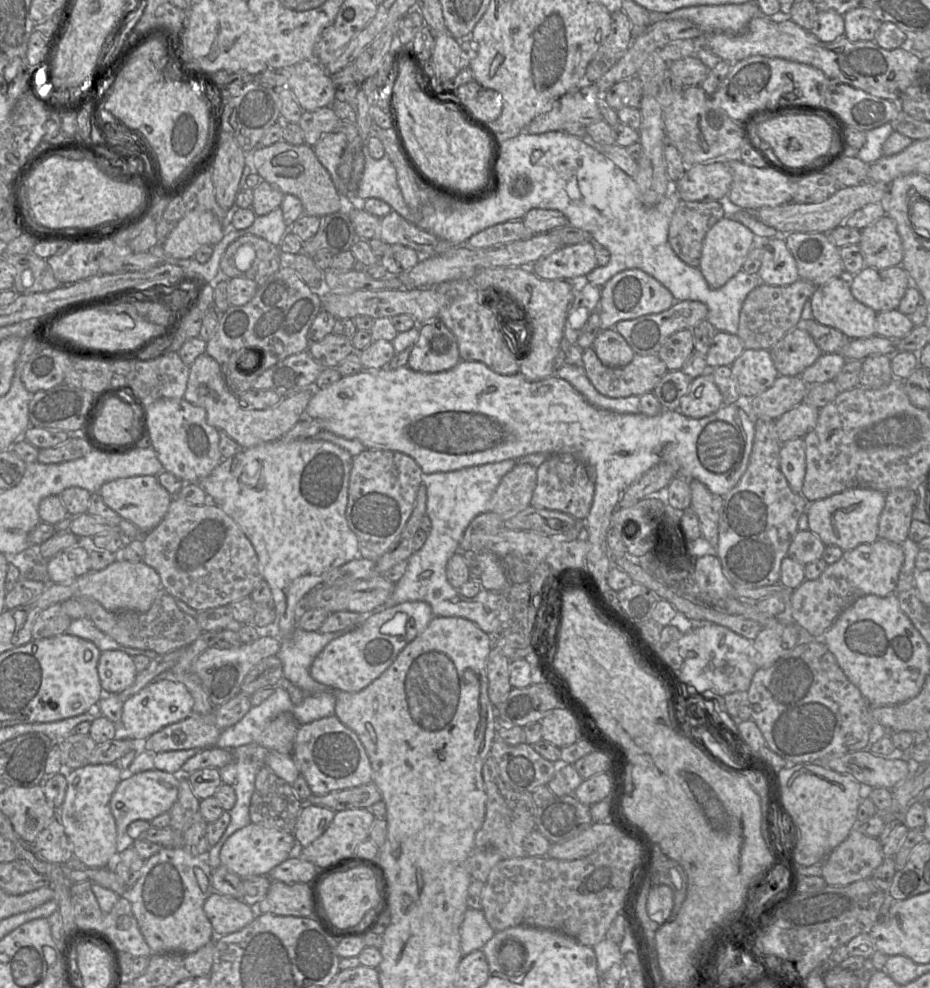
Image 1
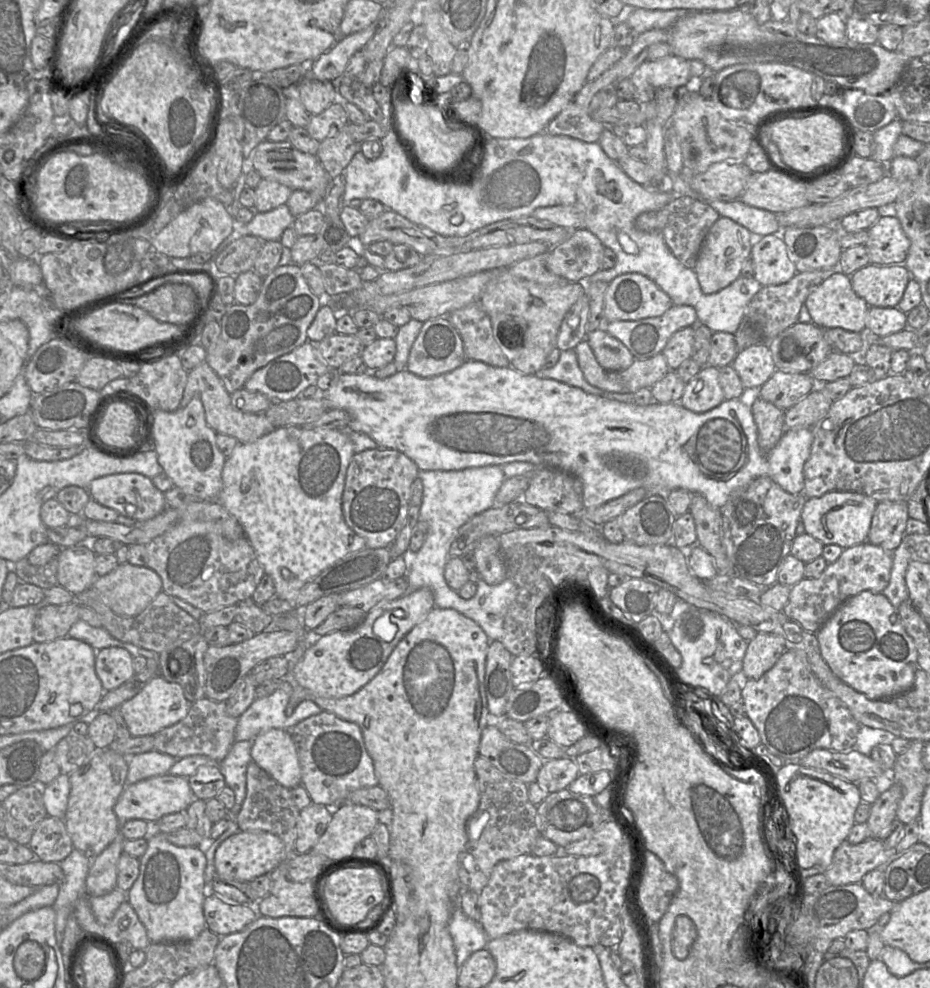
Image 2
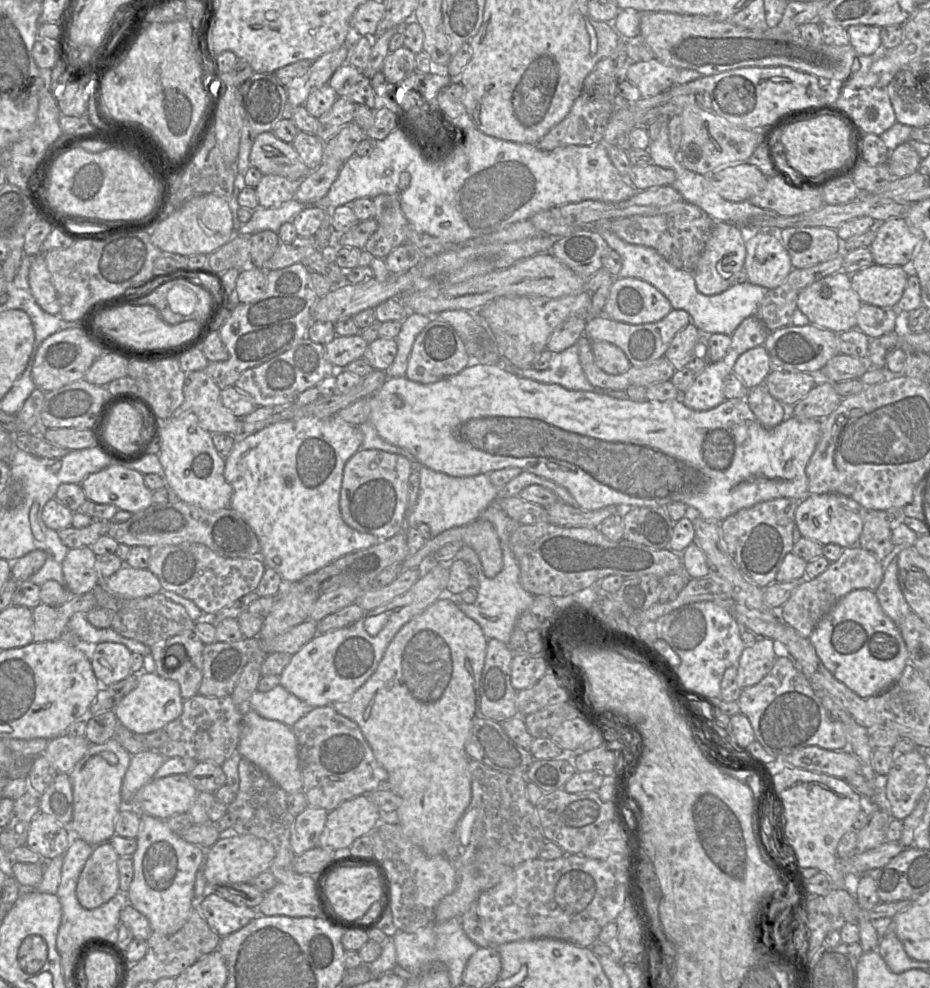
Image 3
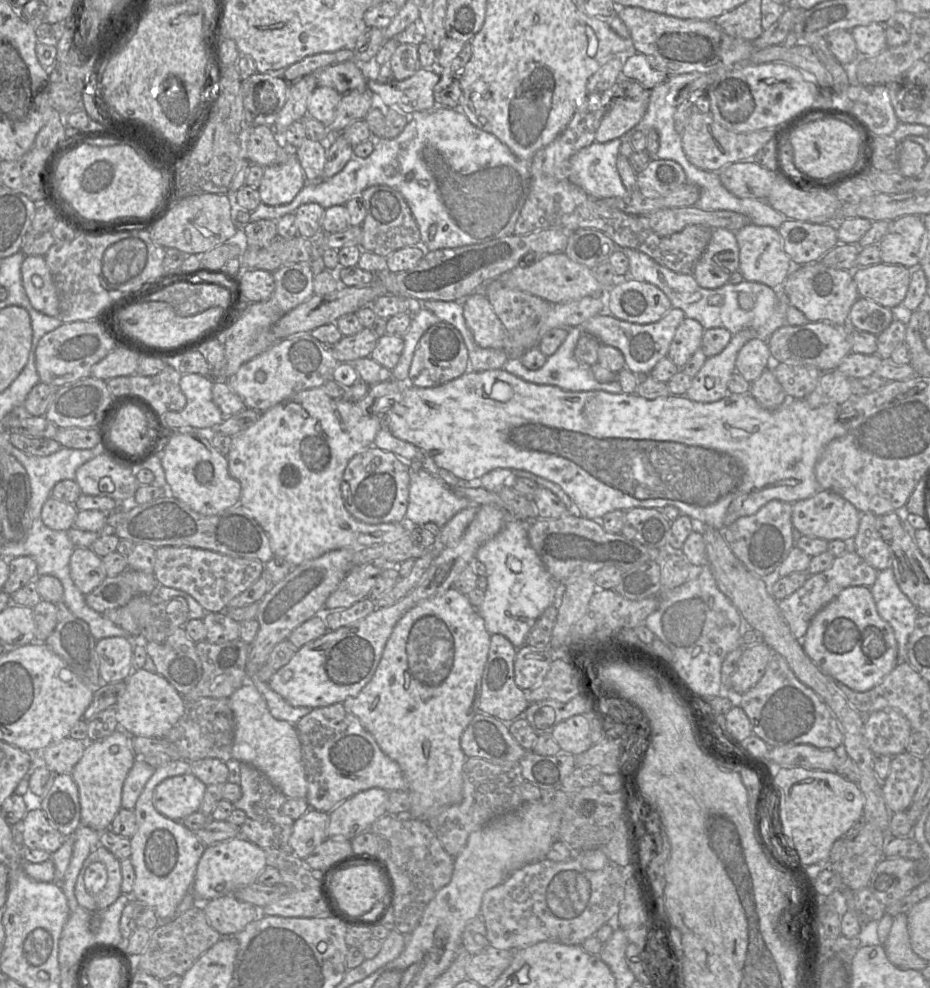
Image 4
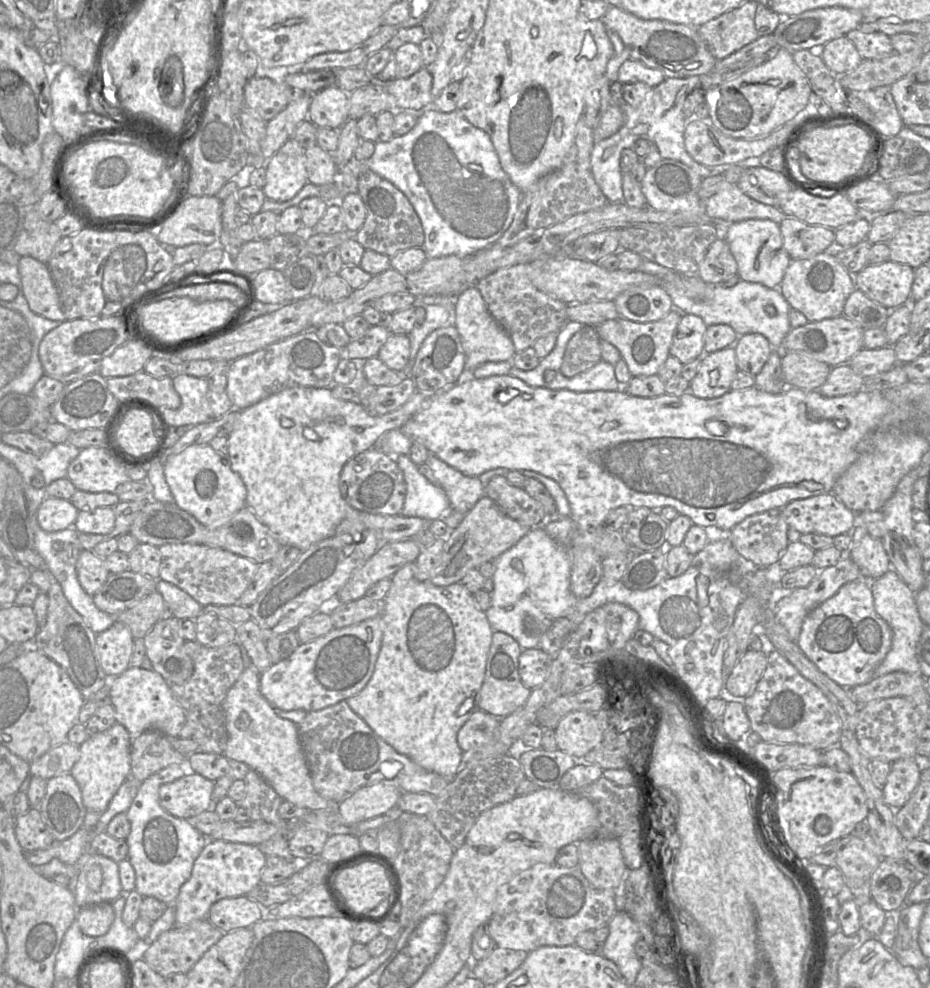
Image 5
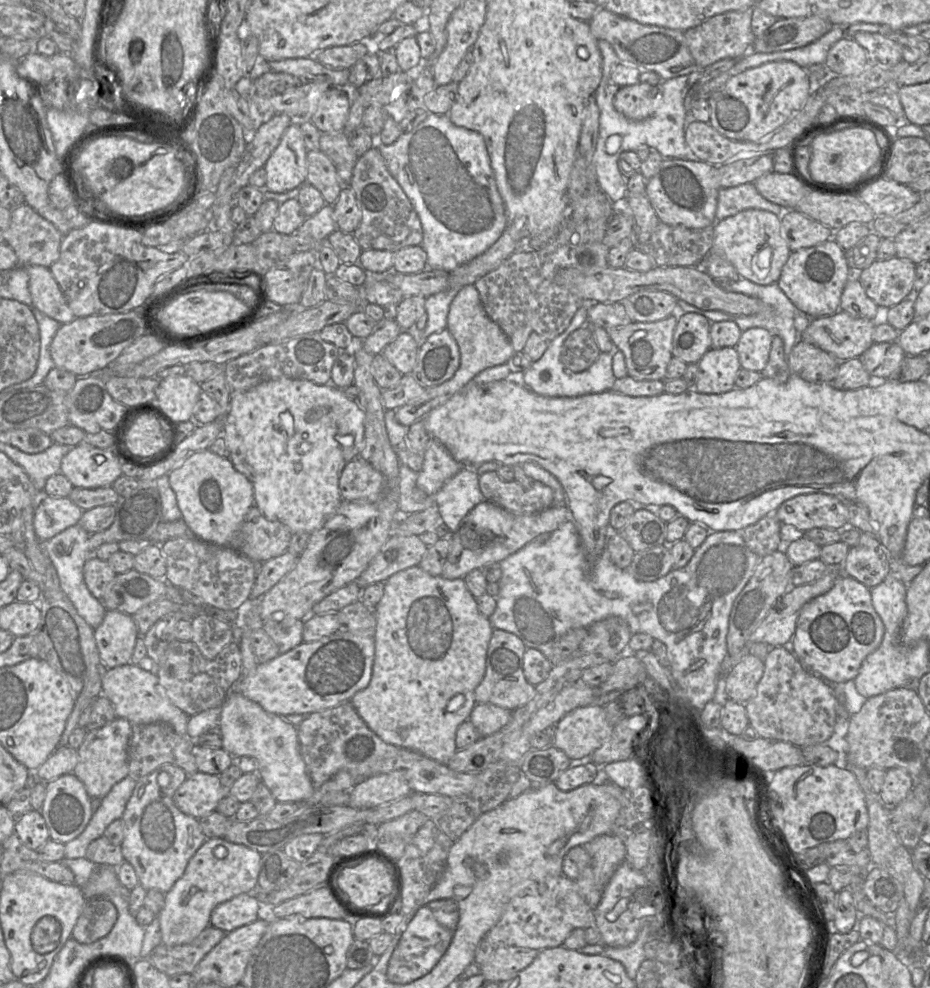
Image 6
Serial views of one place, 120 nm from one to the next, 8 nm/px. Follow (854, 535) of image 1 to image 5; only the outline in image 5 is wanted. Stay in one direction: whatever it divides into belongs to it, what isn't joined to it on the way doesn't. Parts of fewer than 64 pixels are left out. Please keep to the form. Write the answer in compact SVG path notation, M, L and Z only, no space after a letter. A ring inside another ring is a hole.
M832 492L794 500L782 510L789 527L801 534L835 537L850 534L857 525L857 514L848 509Z

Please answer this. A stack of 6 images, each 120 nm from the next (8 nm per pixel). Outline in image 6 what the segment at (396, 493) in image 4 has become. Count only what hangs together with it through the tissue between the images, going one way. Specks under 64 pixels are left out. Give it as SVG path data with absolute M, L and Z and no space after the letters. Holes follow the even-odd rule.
M361 457L347 463L339 478L342 501L346 502L375 503L385 487L384 476Z

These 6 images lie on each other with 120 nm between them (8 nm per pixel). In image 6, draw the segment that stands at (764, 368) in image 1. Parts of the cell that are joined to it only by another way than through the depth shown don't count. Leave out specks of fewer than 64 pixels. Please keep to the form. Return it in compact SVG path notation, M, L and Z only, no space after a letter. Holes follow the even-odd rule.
M750 328L741 333L735 346L741 368L761 372L766 367L773 336L764 328Z

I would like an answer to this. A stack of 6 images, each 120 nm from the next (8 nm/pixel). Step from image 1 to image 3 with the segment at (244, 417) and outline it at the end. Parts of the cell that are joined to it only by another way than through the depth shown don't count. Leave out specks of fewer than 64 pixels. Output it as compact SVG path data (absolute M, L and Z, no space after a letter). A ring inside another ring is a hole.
M192 371L185 373L184 401L173 413L174 418L185 417L194 413L199 422L199 426L204 430L214 433L225 433L239 438L247 436L243 434L243 419L235 416L222 403L221 389L215 381L204 371Z

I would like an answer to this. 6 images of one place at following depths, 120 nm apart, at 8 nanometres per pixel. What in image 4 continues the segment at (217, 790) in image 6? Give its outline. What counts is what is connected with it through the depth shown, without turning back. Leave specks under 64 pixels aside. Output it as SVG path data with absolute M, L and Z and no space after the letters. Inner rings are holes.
M192 773L173 776L156 786L153 805L168 819L182 821L199 811L206 788L207 785Z

